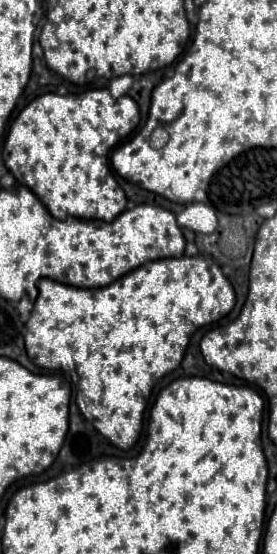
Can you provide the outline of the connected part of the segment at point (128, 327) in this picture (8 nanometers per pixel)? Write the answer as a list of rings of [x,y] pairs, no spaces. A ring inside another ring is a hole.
[[[200,255],[144,263],[102,289],[78,289],[42,278],[38,291],[34,309],[26,321],[24,341],[28,357],[36,367],[62,371],[75,378],[76,404],[80,412],[120,449],[132,449],[136,445],[152,389],[164,375],[180,365],[190,337],[200,327],[226,317],[234,307],[234,289],[230,281],[210,257]]]

